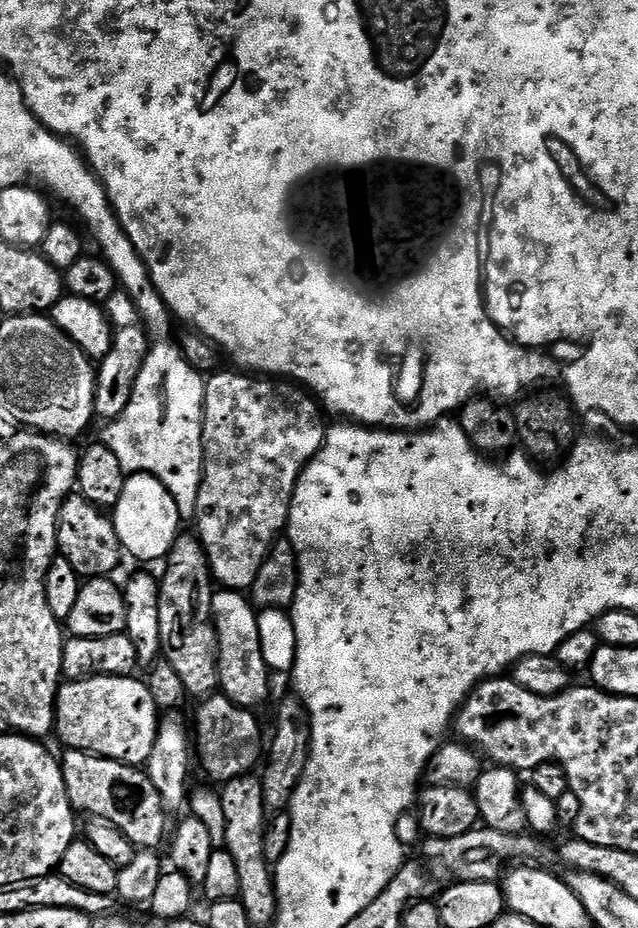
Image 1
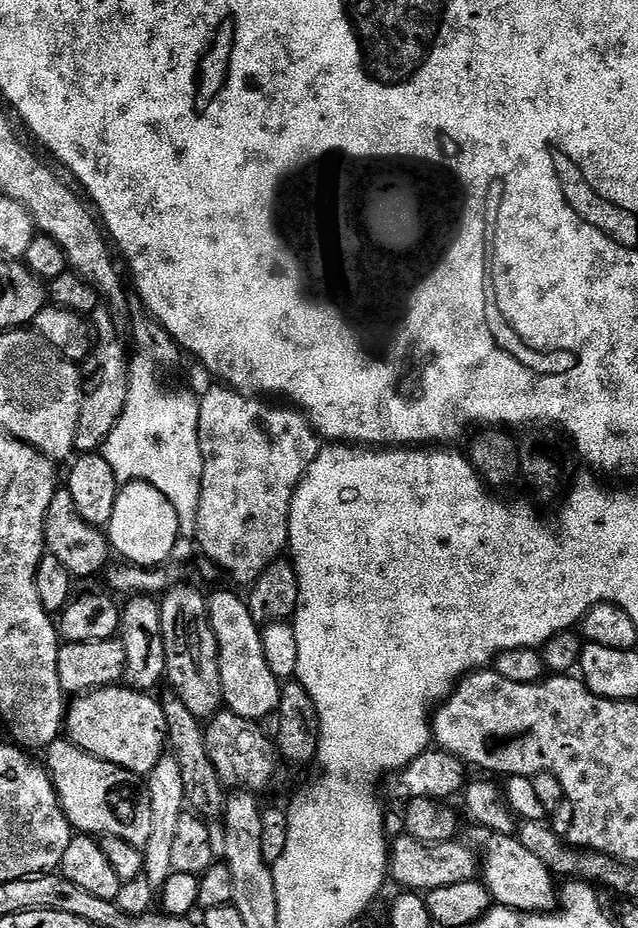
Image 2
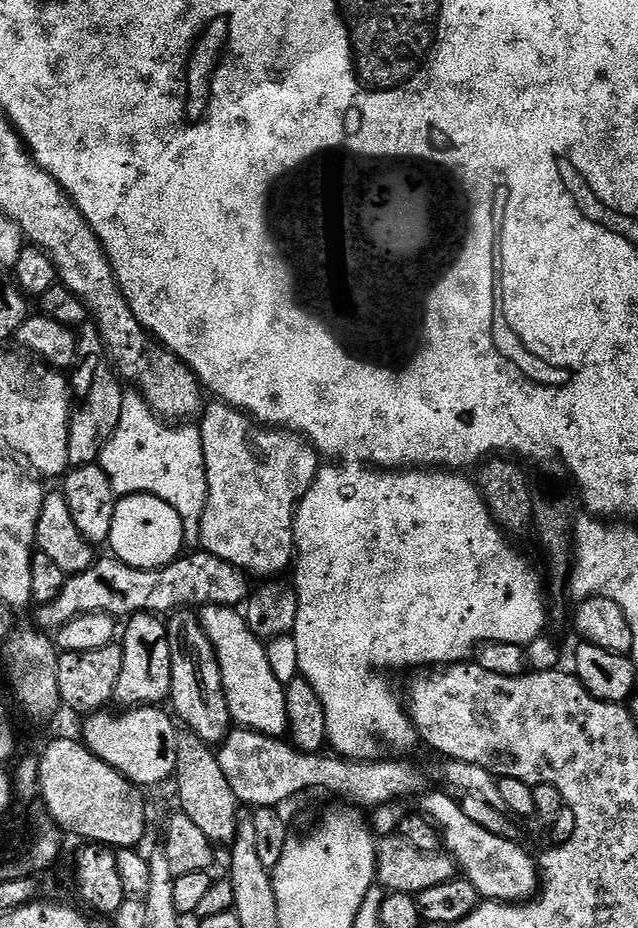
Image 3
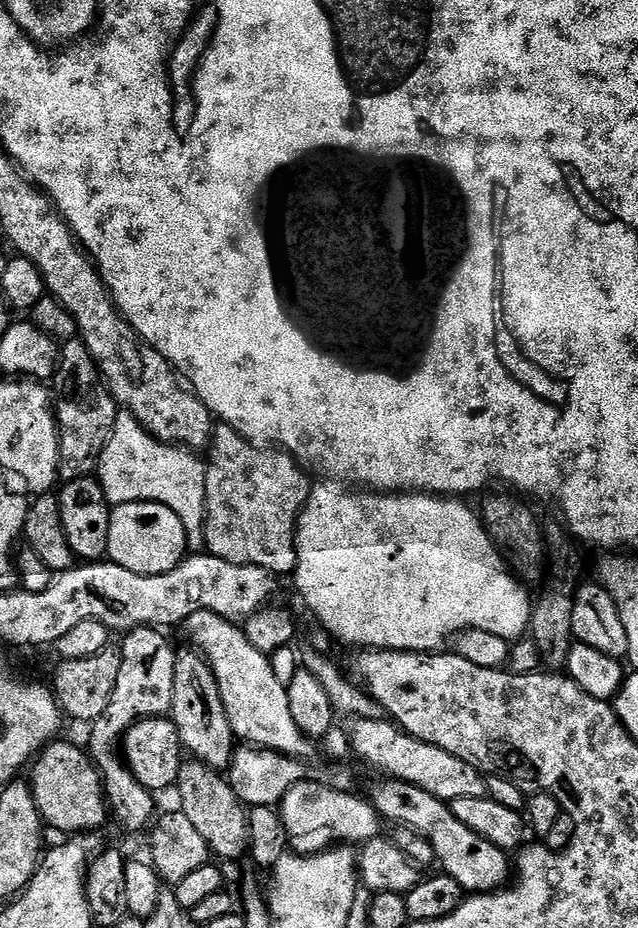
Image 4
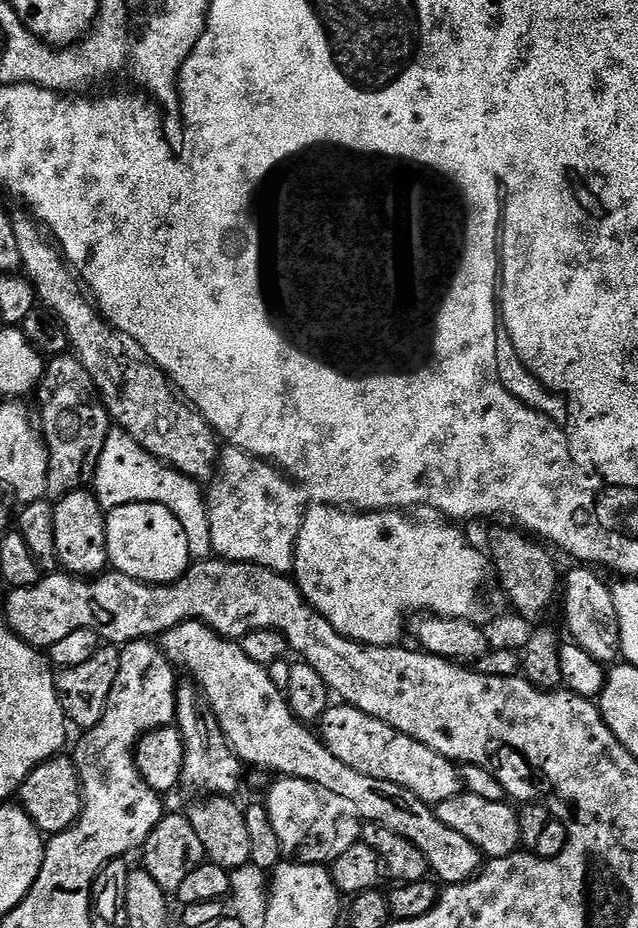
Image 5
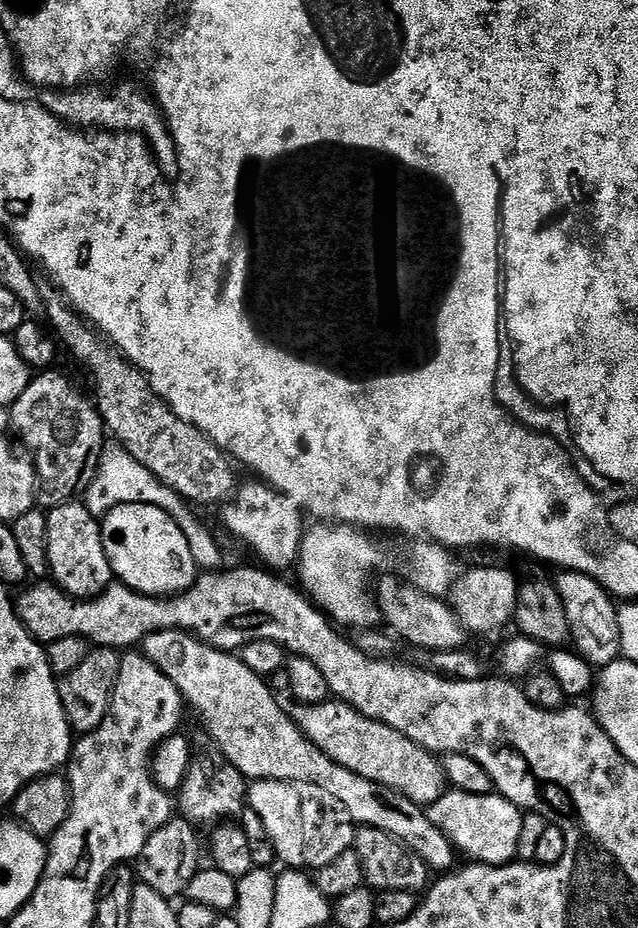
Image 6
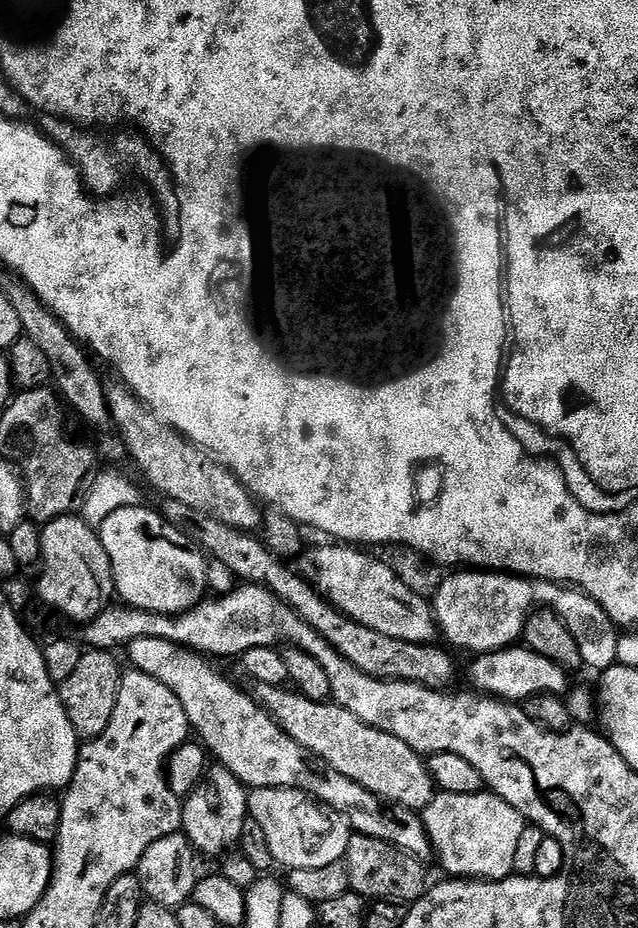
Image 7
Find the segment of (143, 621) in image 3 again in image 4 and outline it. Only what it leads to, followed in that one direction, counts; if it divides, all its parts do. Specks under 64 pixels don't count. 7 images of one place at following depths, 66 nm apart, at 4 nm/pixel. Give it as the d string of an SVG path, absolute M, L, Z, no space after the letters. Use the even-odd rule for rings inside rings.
M136 628L134 631L127 633L123 637L124 644L121 643L119 645L120 653L122 654L122 670L118 674L118 686L114 686L114 694L110 694L110 706L105 710L103 718L95 721L91 725L92 733L88 736L88 744L86 743L86 751L92 761L95 764L96 769L100 771L100 782L104 786L104 794L108 801L108 807L110 809L111 815L114 817L114 820L117 820L118 823L121 824L122 827L125 828L128 832L136 832L139 828L147 829L149 825L153 823L154 815L152 816L152 811L155 810L156 804L154 801L153 793L149 792L148 789L143 788L139 782L136 780L136 776L133 772L128 769L127 764L124 762L123 755L118 751L121 747L124 736L128 733L129 728L133 728L133 726L139 722L140 720L150 720L153 718L164 718L169 715L172 711L172 699L174 698L174 670L176 669L176 654L177 649L175 647L172 648L172 644L167 640L165 633L158 628Z

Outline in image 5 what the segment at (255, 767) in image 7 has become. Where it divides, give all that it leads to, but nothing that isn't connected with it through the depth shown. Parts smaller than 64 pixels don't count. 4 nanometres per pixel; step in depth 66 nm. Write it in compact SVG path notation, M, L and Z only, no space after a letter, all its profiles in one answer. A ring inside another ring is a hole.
M187 620L166 630L164 635L159 637L158 643L173 668L194 678L200 685L222 726L222 732L226 734L230 742L232 751L245 765L253 764L256 768L277 772L275 775L280 778L308 779L320 786L326 786L326 789L345 797L347 801L354 802L354 807L358 810L362 821L386 830L394 830L394 834L402 834L402 838L414 842L426 854L431 875L441 885L465 884L481 871L480 848L474 842L470 842L470 838L458 834L458 830L450 830L446 822L437 818L433 805L424 804L422 798L418 798L417 794L404 786L398 786L395 782L382 781L380 778L367 777L366 774L354 770L353 766L342 762L342 759L336 758L321 737L315 731L312 733L313 729L309 725L297 720L296 715L290 710L287 695L278 686L274 686L267 667L254 662L254 658L250 658L250 654L246 654L246 650L237 641L220 636L210 625L203 624L200 620Z

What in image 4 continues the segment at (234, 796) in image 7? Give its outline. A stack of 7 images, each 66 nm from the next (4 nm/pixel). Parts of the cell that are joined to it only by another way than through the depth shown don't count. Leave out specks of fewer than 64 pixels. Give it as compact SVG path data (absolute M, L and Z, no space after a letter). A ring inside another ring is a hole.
M181 647L176 654L170 719L178 730L183 751L191 759L199 760L210 769L224 770L232 761L238 741L232 735L232 727L226 718L226 706L222 706L222 694L218 690L214 670L195 647L187 647Z

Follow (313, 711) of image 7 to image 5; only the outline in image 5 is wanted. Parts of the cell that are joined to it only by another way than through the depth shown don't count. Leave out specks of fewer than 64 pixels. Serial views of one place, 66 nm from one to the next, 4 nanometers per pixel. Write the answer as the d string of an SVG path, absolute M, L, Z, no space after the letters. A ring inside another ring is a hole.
M345 704L331 705L320 721L320 736L336 758L367 777L395 782L422 798L424 804L441 804L465 789L463 773L455 761L430 750L424 743L394 730L388 723Z

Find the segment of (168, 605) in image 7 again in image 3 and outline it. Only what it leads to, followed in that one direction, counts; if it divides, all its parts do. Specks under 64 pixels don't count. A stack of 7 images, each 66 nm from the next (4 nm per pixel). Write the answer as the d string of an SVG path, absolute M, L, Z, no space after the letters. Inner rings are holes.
M125 496L117 499L114 526L110 526L108 539L111 555L135 568L165 568L171 560L185 551L184 523L162 498L157 496Z

